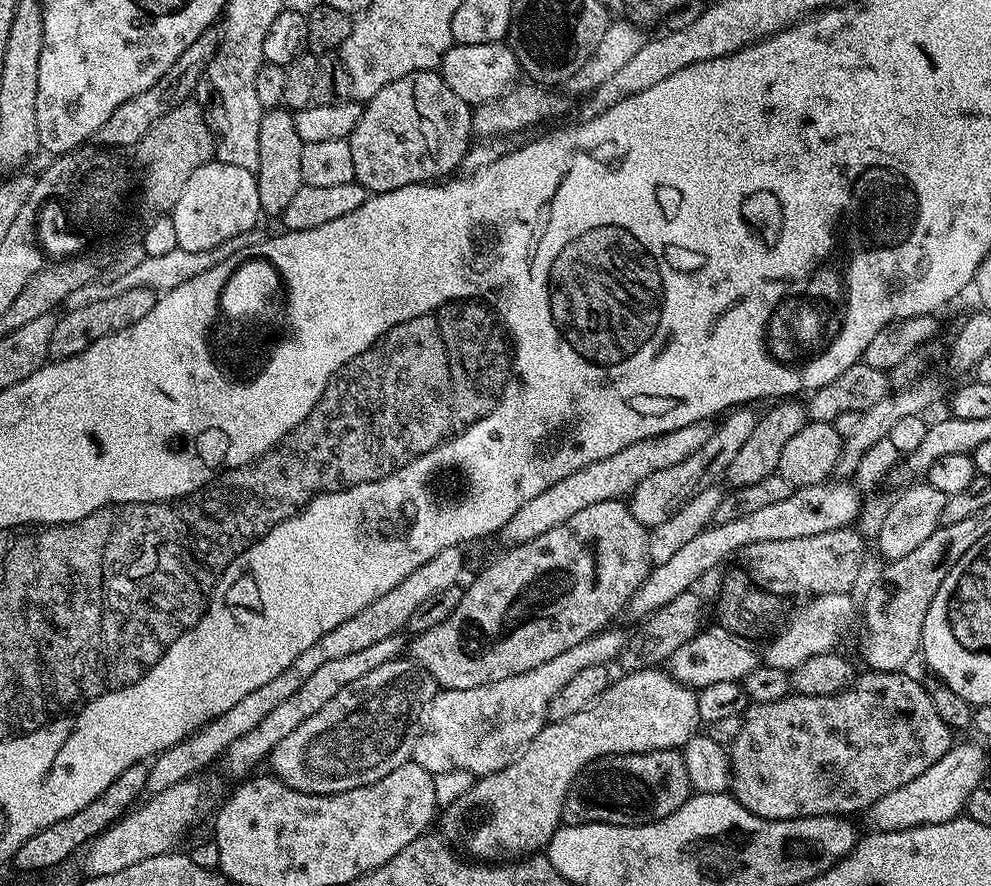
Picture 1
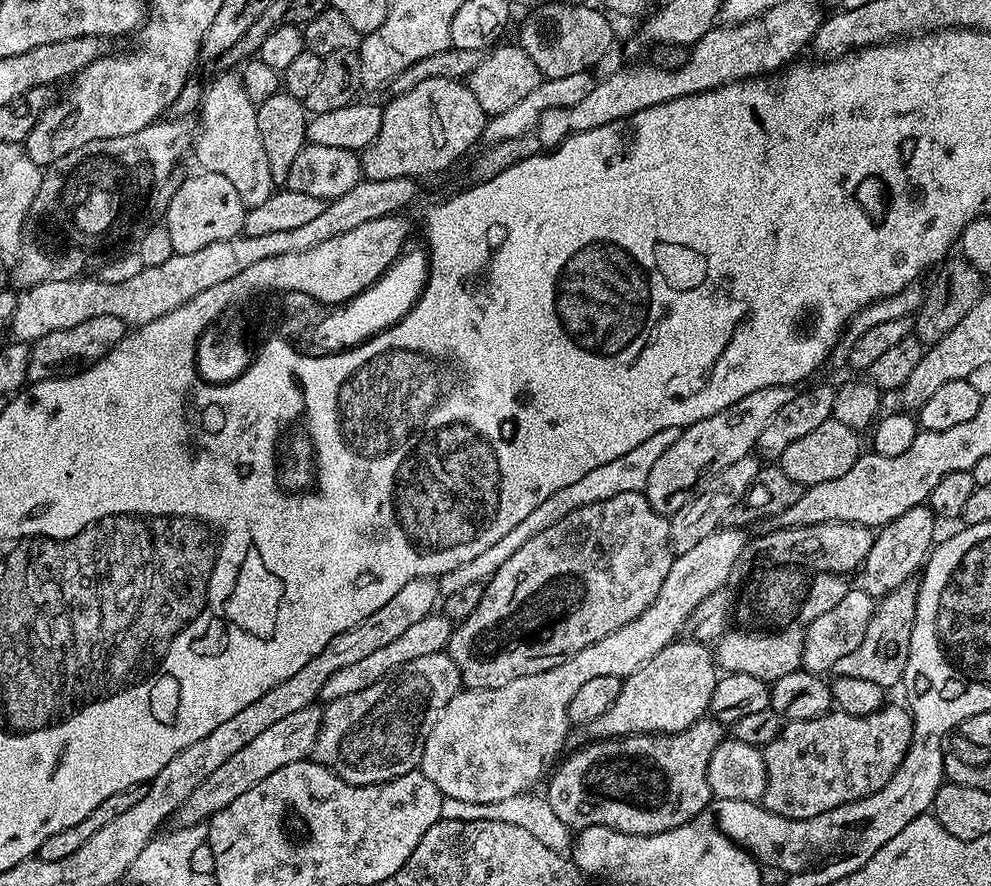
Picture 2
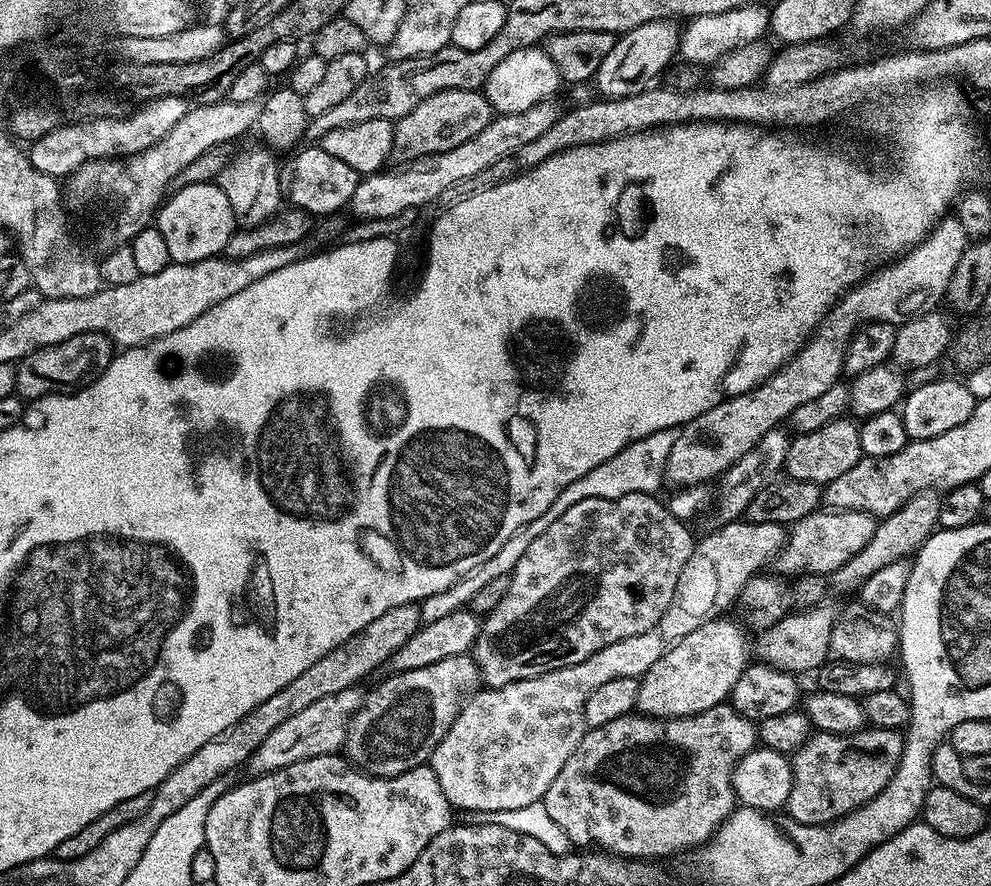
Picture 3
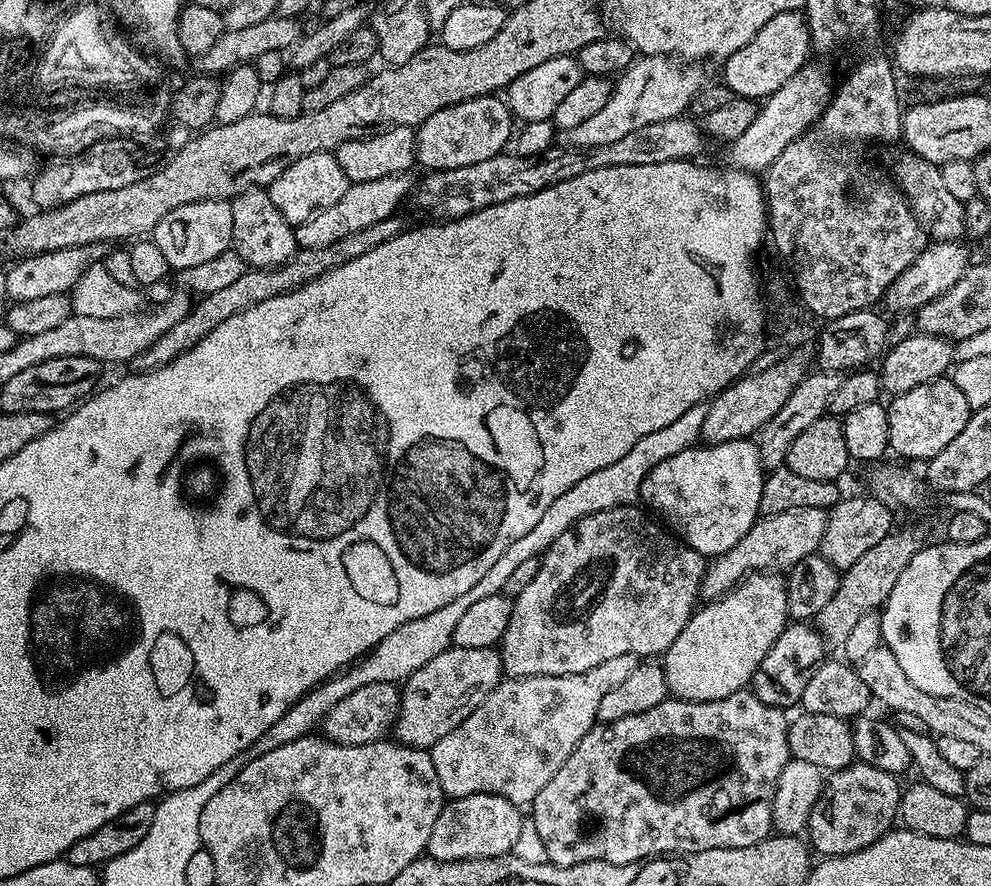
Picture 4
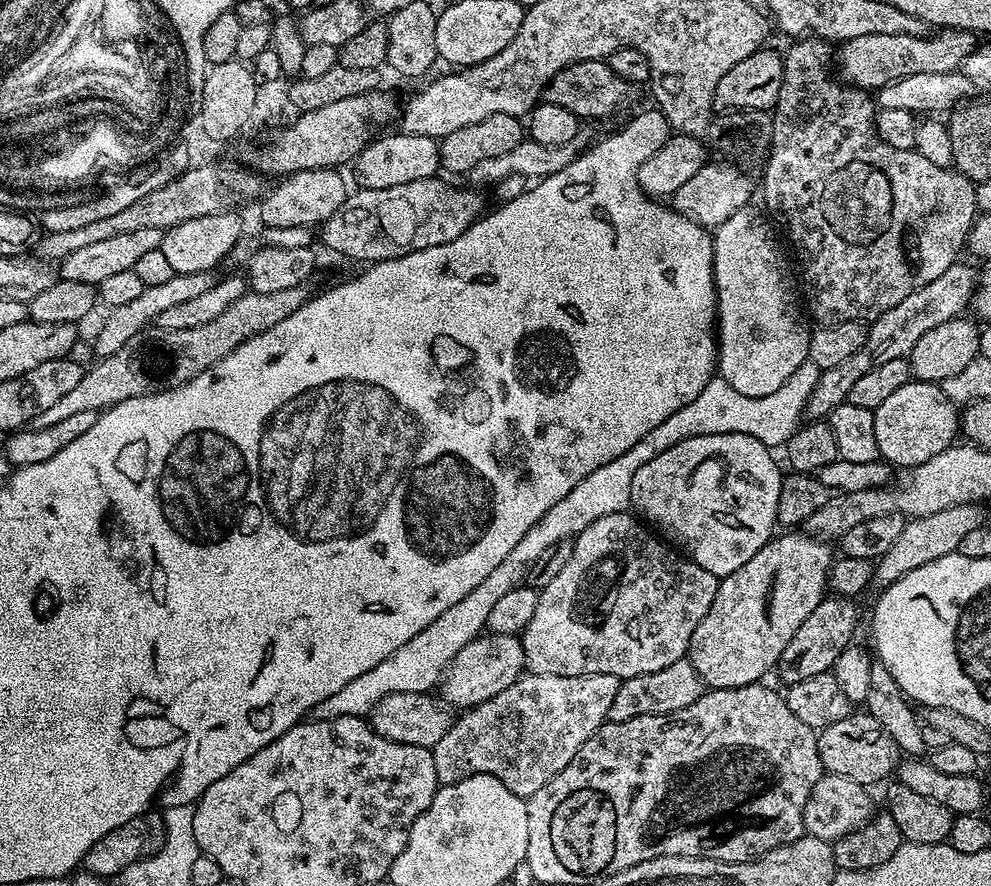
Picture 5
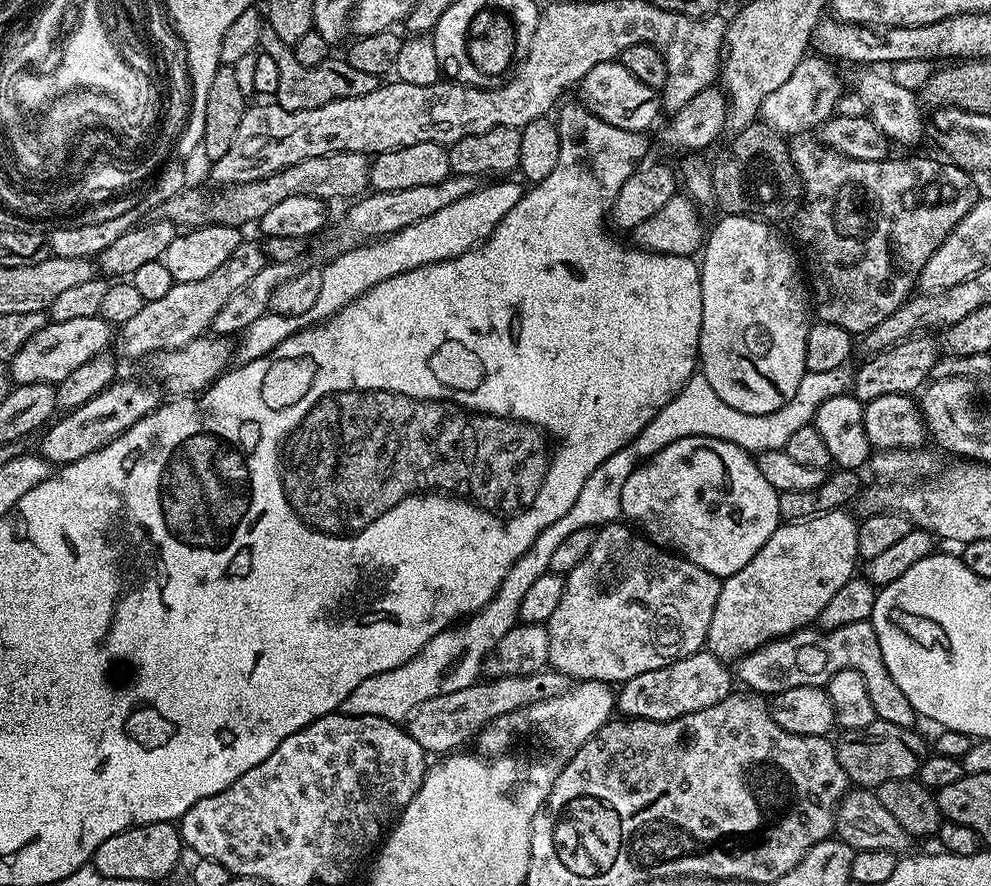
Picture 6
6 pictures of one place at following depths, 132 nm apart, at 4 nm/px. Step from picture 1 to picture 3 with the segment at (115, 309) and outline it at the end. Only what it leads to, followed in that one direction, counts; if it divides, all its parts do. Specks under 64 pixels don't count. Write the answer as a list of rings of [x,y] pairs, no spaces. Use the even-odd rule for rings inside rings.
[[[101,332],[76,334],[54,346],[34,350],[16,364],[16,391],[25,402],[31,402],[43,396],[53,396],[65,390],[85,388],[96,381],[110,366],[114,355],[114,345]]]

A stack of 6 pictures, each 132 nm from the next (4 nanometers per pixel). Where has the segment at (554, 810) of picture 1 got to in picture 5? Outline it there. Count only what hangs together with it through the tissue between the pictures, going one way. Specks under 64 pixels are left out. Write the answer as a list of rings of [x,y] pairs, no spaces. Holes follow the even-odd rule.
[[[788,530],[783,533],[785,536],[780,536],[780,534],[773,535],[772,539],[762,546],[762,550],[758,550],[758,554],[754,554],[754,558],[750,558],[750,562],[746,562],[746,566],[738,566],[738,570],[734,570],[734,574],[725,576],[720,580],[718,594],[714,594],[714,602],[710,606],[706,618],[702,618],[702,622],[698,622],[698,630],[694,630],[694,638],[690,638],[690,646],[686,657],[694,666],[694,670],[698,670],[698,674],[704,679],[705,685],[709,689],[737,688],[738,686],[750,686],[751,684],[761,683],[765,679],[763,676],[771,668],[773,671],[779,665],[782,658],[782,650],[786,650],[786,645],[790,643],[790,638],[794,638],[798,626],[802,626],[802,622],[806,622],[806,618],[810,618],[811,612],[814,611],[814,606],[818,606],[820,601],[825,599],[828,577],[832,571],[832,561],[834,559],[834,553],[832,553],[833,545],[810,534],[803,534],[804,536],[802,536],[799,532],[798,530]]]

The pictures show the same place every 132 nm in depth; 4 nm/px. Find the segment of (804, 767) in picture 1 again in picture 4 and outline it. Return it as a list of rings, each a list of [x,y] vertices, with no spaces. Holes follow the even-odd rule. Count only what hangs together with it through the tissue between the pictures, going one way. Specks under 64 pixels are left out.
[[[853,762],[827,777],[820,800],[808,819],[806,840],[821,857],[854,854],[893,831],[900,810],[901,781],[878,766]]]

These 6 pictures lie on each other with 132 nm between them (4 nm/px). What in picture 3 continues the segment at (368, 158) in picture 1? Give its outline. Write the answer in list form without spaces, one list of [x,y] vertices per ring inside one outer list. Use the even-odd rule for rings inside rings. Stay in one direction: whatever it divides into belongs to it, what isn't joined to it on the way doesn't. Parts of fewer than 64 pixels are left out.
[[[442,90],[438,94],[430,94],[410,114],[395,121],[393,157],[401,161],[417,160],[430,154],[438,154],[442,150],[454,150],[454,146],[462,146],[466,138],[474,138],[474,134],[486,130],[493,118],[492,107],[483,91],[477,90]]]

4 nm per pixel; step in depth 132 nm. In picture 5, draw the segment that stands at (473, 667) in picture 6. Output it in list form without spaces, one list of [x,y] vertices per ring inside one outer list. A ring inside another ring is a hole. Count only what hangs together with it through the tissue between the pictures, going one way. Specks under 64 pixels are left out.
[[[806,359],[802,366],[798,366],[798,370],[794,370],[794,374],[790,374],[790,378],[781,388],[774,390],[774,394],[765,396],[738,394],[738,390],[734,390],[734,386],[730,386],[725,380],[708,380],[702,394],[682,406],[682,410],[669,412],[665,421],[660,426],[654,426],[654,430],[650,430],[646,438],[628,445],[622,458],[614,458],[614,462],[598,466],[594,474],[586,474],[586,478],[582,478],[582,482],[578,482],[578,486],[574,486],[574,490],[570,490],[570,494],[566,494],[562,502],[550,506],[550,510],[546,510],[546,514],[542,514],[542,518],[538,518],[538,522],[534,522],[534,526],[526,530],[522,542],[518,542],[518,546],[514,546],[510,554],[502,556],[493,572],[479,586],[474,586],[474,590],[470,590],[470,594],[466,594],[462,602],[454,602],[450,610],[436,614],[434,622],[430,622],[430,626],[426,626],[422,634],[414,634],[410,642],[396,646],[390,658],[378,662],[378,666],[366,670],[366,674],[361,674],[354,678],[354,682],[342,686],[338,694],[330,694],[330,698],[318,702],[318,706],[312,708],[311,719],[333,720],[343,716],[364,718],[371,713],[374,705],[386,698],[386,694],[431,693],[443,680],[445,670],[452,665],[462,646],[466,646],[466,642],[487,629],[490,610],[494,610],[495,604],[507,592],[525,583],[530,566],[534,566],[534,562],[542,558],[542,553],[549,546],[554,546],[560,540],[575,538],[579,532],[586,530],[586,526],[590,526],[590,522],[606,518],[606,514],[618,514],[632,508],[630,486],[634,486],[634,474],[638,474],[640,467],[650,462],[650,458],[658,458],[662,450],[670,450],[670,446],[678,446],[678,442],[686,438],[698,438],[706,434],[750,434],[773,450],[779,449],[779,444],[780,447],[787,445],[788,439],[802,423],[804,407],[810,394],[814,394],[814,386],[818,386],[821,371],[821,368],[814,366],[812,360]]]

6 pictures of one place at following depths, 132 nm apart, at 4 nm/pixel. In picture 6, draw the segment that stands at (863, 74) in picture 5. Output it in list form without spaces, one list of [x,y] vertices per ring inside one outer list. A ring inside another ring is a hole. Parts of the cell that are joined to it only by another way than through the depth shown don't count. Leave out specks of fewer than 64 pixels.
[[[805,55],[804,60],[794,66],[794,74],[790,74],[790,78],[786,78],[786,82],[782,82],[782,86],[778,86],[778,90],[774,90],[774,94],[770,94],[760,107],[759,119],[767,128],[772,128],[785,138],[819,129],[836,112],[836,104],[842,95],[840,80],[827,64],[829,61],[823,55],[812,55]]]

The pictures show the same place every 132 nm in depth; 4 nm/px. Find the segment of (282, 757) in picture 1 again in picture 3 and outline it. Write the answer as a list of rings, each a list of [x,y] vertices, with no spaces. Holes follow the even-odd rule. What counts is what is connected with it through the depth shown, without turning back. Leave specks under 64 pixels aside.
[[[471,655],[442,658],[442,662],[434,662],[418,670],[388,674],[373,692],[365,695],[362,706],[348,727],[347,759],[370,776],[397,776],[406,770],[427,765],[438,742],[442,742],[450,726],[454,726],[454,718],[458,718],[462,706],[481,688],[480,671]]]

